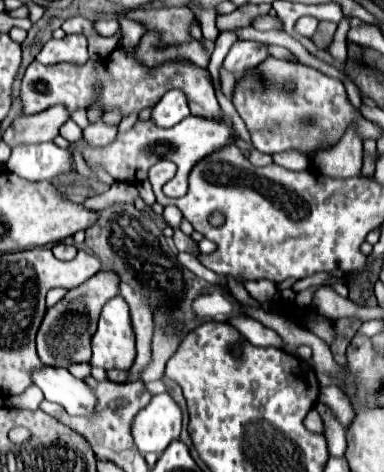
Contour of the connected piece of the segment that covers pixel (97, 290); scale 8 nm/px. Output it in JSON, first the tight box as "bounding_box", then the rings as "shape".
{"bounding_box":[37,270,119,368],"shape":[[[101,270],[77,288],[71,288],[61,302],[47,310],[37,332],[37,354],[45,366],[67,368],[73,362],[91,360],[91,336],[97,330],[101,308],[107,300],[119,294],[119,274],[113,270]]]}

